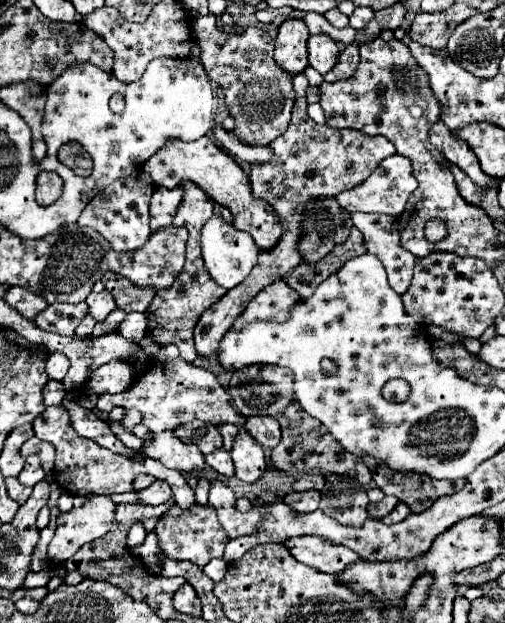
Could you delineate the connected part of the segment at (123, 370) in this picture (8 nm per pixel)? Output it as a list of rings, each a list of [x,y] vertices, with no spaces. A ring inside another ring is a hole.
[[[113,361],[101,365],[97,371],[89,373],[89,379],[85,379],[83,387],[89,387],[93,393],[121,393],[131,387],[135,381],[135,367],[129,361]]]

